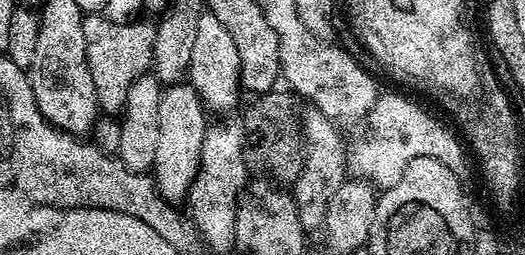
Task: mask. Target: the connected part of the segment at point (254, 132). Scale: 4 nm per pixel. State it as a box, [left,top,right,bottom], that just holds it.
[241,89,304,185]

